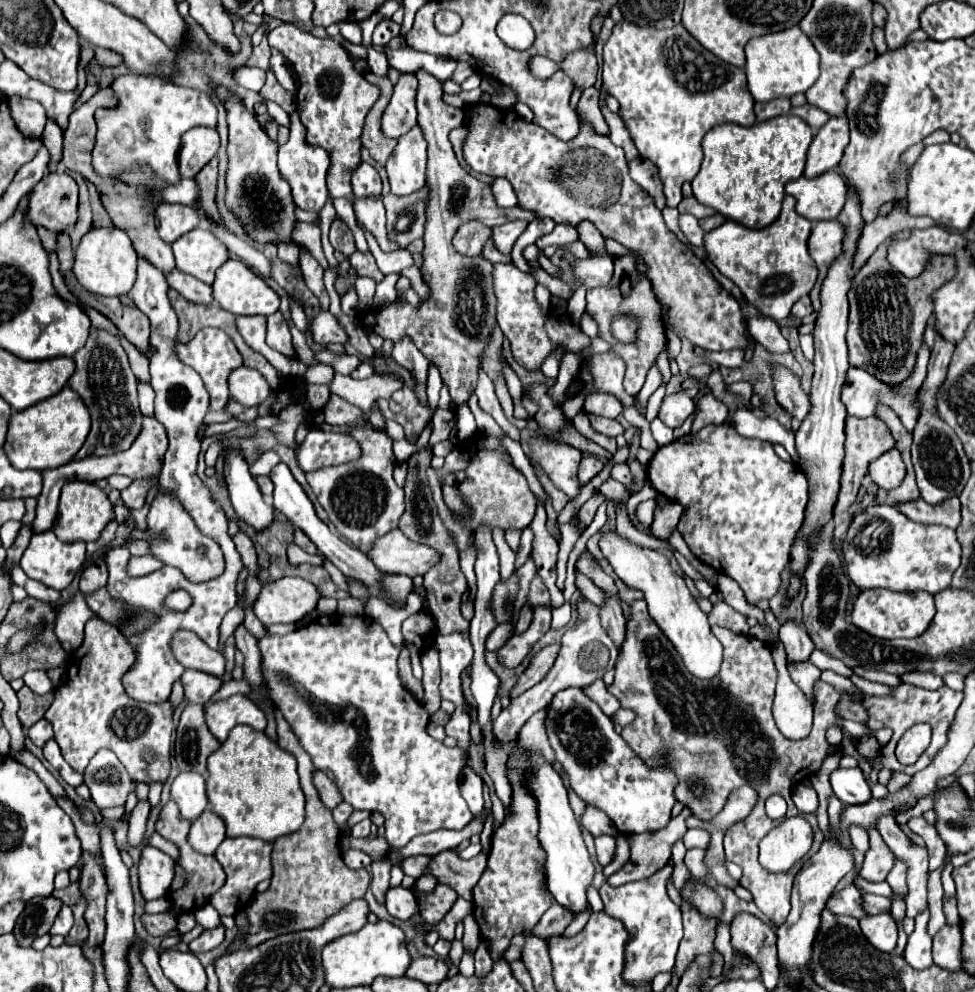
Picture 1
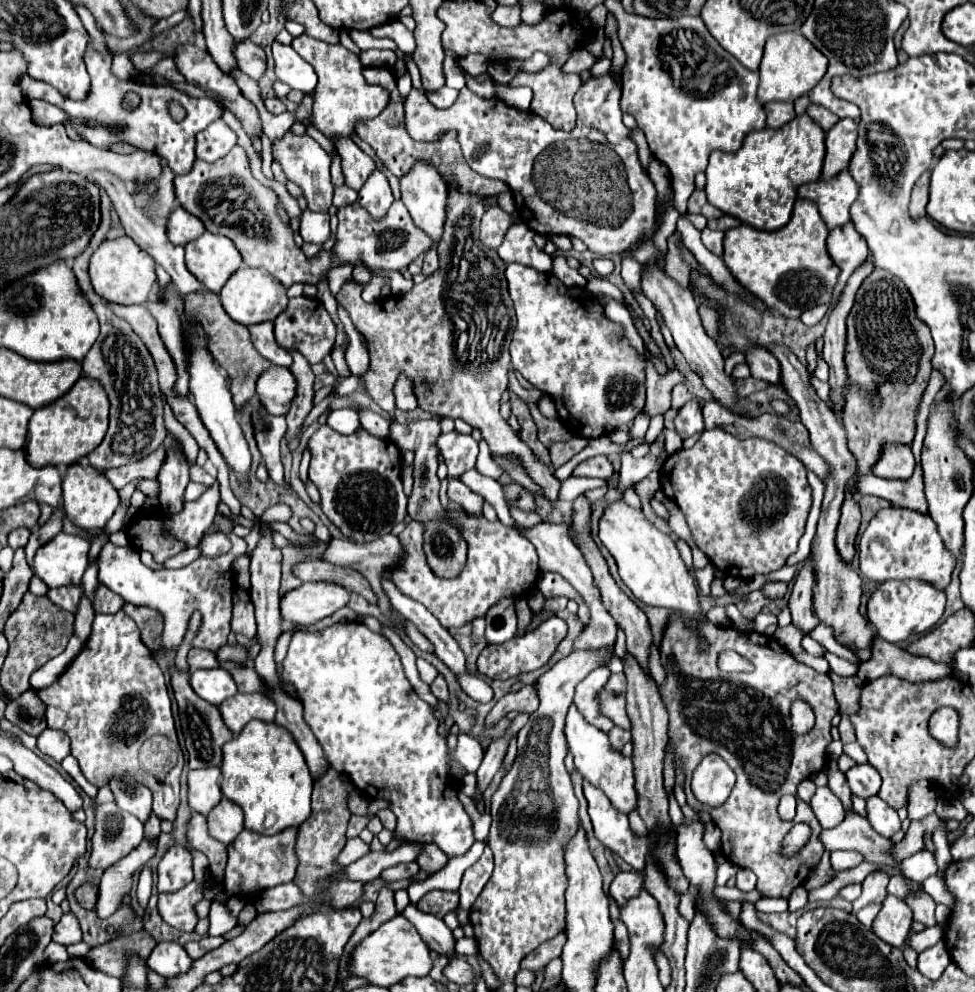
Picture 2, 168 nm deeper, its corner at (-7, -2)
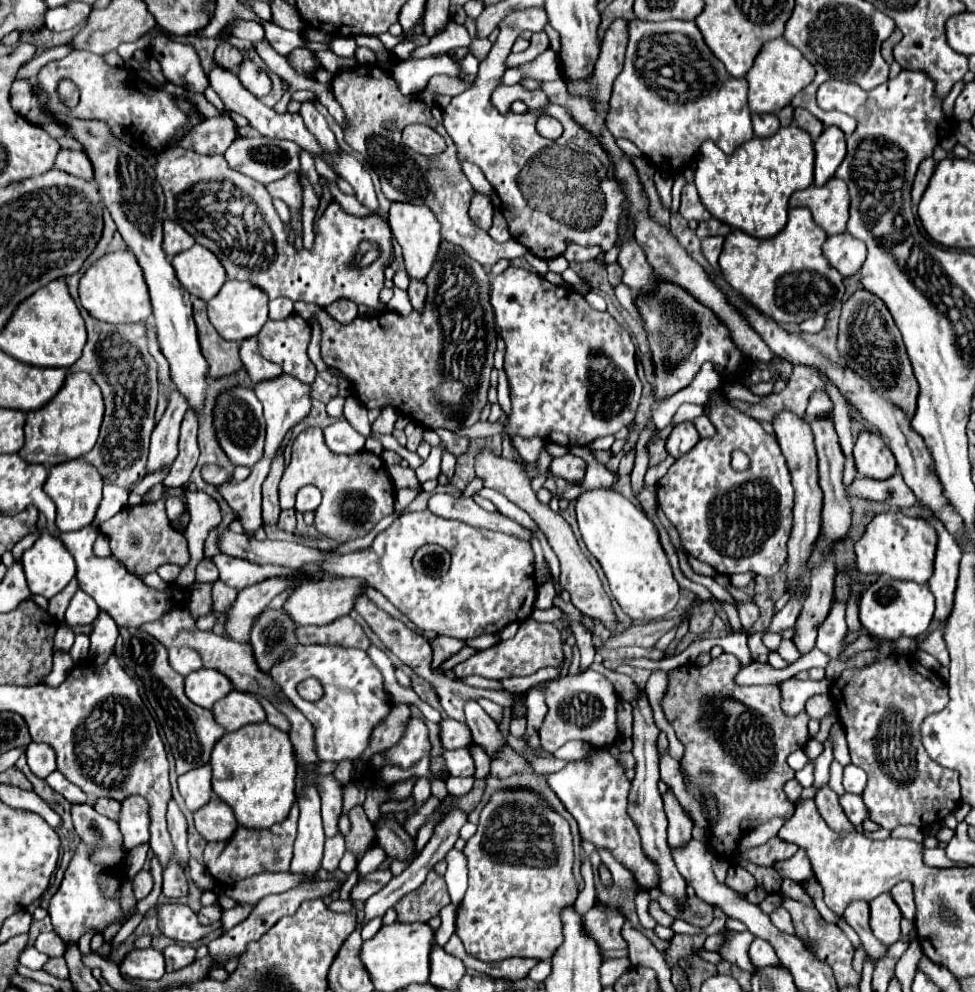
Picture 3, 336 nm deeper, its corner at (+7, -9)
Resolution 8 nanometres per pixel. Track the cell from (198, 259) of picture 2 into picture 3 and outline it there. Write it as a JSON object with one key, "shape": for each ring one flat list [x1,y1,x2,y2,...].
{"shape":[[197,243,191,249,175,255,171,263,177,271,177,279,181,281,181,285,193,297,199,297,203,301,213,299,227,281,225,269,221,267,219,259,209,249]]}

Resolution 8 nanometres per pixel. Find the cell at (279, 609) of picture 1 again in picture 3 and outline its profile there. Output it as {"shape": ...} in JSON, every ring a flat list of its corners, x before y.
{"shape":[[355,577,319,579,319,581,301,583,299,587,293,589,293,593,285,601,283,609,287,611,287,615,297,625,327,625,327,623,333,623,339,617,349,615,351,609,353,609,353,603,357,599,357,595,363,595,365,587,367,587,367,583,363,579,355,579]]}

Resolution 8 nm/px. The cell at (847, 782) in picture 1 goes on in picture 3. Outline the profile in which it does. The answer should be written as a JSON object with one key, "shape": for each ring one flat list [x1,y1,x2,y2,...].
{"shape":[[847,765,845,773,843,773,843,787,847,793,855,793,861,795,863,789,867,785,867,775,863,769,855,767,855,765]]}

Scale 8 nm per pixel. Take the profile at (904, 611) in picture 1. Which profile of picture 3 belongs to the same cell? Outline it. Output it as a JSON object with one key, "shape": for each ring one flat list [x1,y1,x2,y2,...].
{"shape":[[881,575,875,583,869,585,869,589,861,597,859,621,871,635,895,641,899,637,919,637,921,633,925,633,933,619,933,611,935,599,927,585]]}

